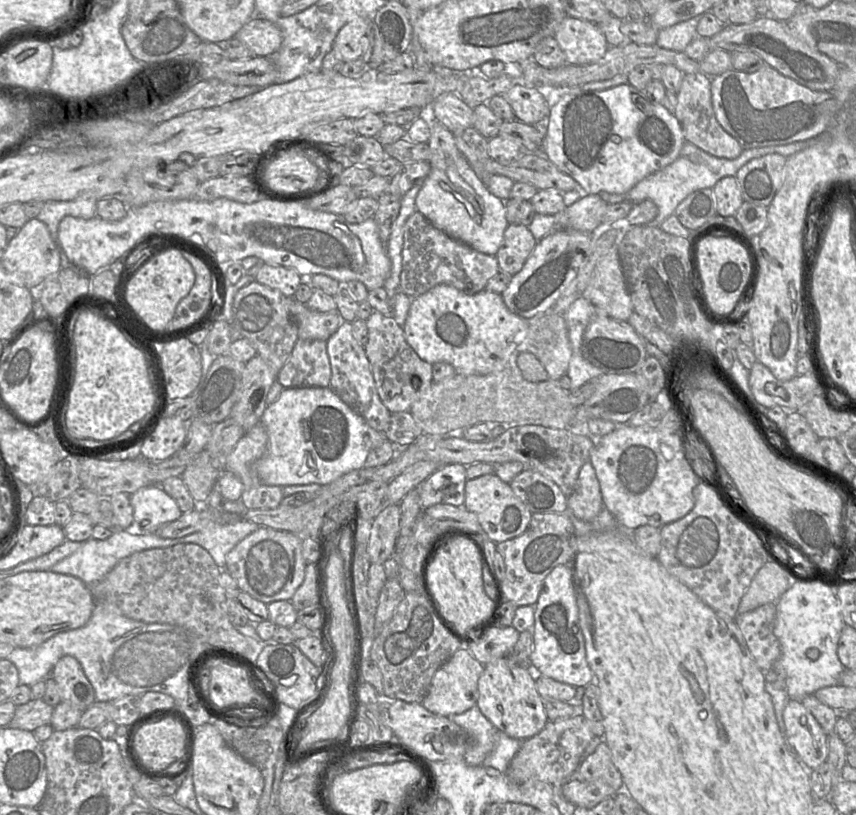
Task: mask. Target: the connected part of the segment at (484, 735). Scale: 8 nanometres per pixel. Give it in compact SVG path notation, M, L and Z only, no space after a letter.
M475 705L461 714L449 718L463 728L470 737L470 746L463 761L470 766L482 764L495 744L495 733L501 732L481 713Z

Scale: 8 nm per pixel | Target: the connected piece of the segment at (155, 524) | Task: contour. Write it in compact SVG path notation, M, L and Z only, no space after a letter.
M149 485L130 495L134 511L132 529L136 533L154 533L162 525L177 520L181 515L176 501L160 485Z

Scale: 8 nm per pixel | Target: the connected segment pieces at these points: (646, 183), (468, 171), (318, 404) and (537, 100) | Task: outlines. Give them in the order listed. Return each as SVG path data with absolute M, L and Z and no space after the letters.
M811 138L805 141L794 142L785 145L745 149L738 157L732 159L715 157L696 147L694 144L685 141L680 154L675 161L666 167L648 175L628 192L624 194L611 194L607 192L601 192L599 196L607 204L629 201L636 205L645 200L654 202L658 208L658 213L656 217L646 225L659 227L668 216L674 213L679 203L690 193L703 188L713 188L713 186L720 179L726 176L735 176L739 168L751 159L758 158L770 153L777 153L788 157L792 154L806 149L817 141L819 141L819 138Z
M435 119L431 121L428 145L431 172L416 197L416 210L449 237L480 253L496 256L509 225L506 202L490 193L458 150L453 133Z
M330 387L285 388L280 393L279 397L272 404L265 408L260 421L266 429L268 442L265 453L259 460L255 462L255 473L261 483L269 486L285 487L289 485L308 484L327 485L352 470L363 468L365 466L365 461L369 451L372 448L380 446L385 441L389 441L386 439L383 432L379 432L371 428L359 414L353 411L342 401L341 398Z
M514 85L504 96L511 105L516 119L525 124L537 124L549 116L551 106L535 87Z

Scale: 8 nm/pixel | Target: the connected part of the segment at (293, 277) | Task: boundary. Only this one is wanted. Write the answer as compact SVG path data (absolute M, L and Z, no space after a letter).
M264 264L254 279L260 284L280 291L286 297L293 297L299 285L306 282L306 278L294 269L269 264Z

